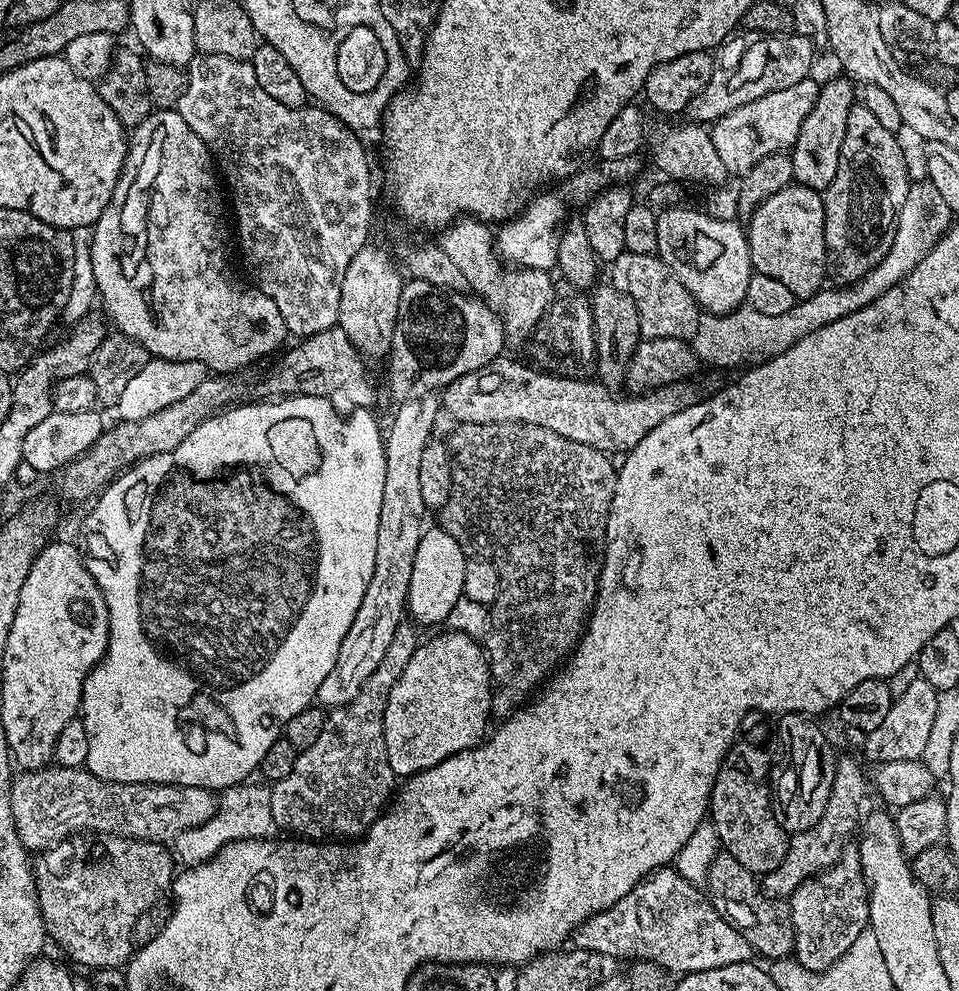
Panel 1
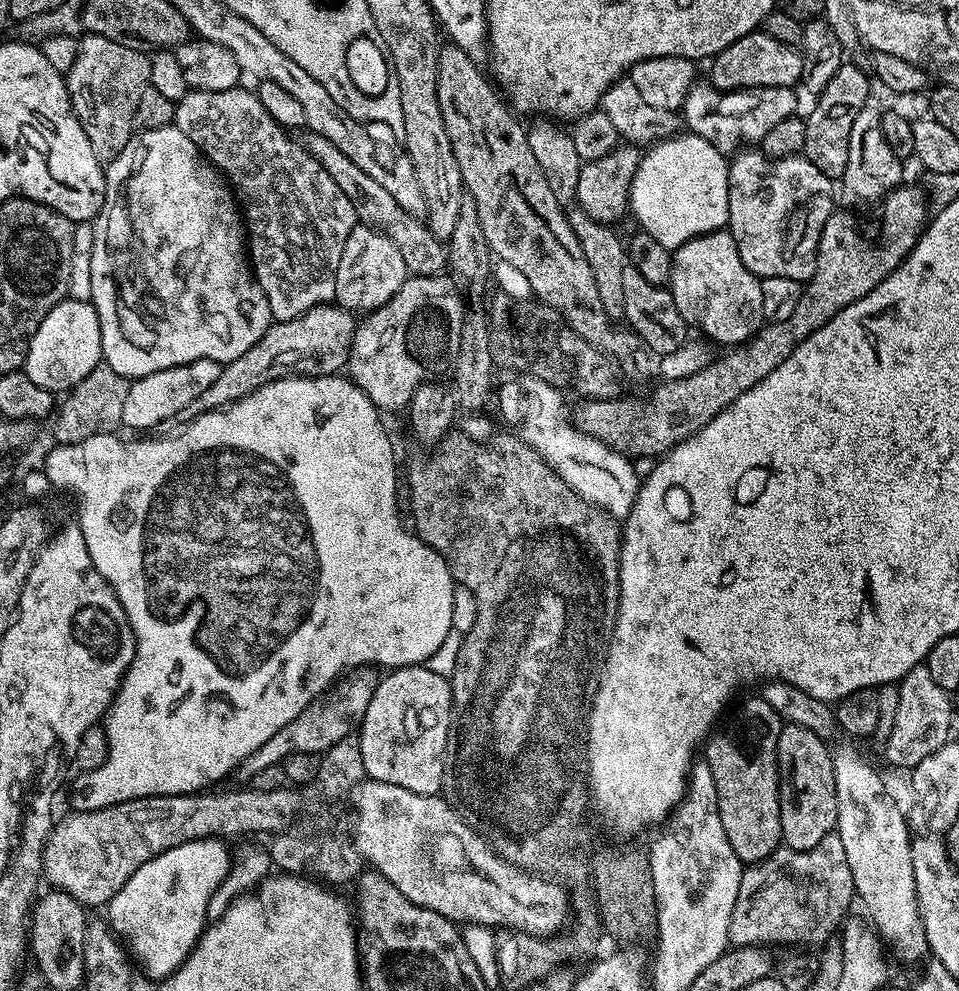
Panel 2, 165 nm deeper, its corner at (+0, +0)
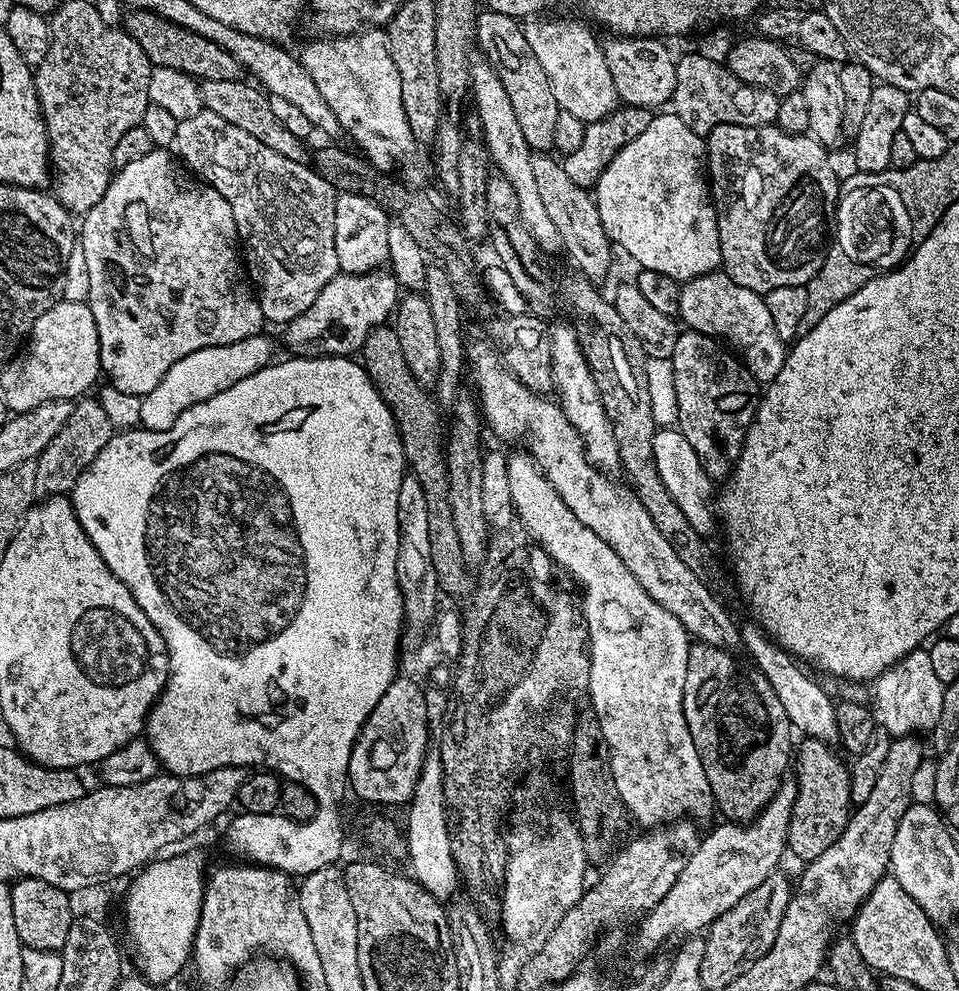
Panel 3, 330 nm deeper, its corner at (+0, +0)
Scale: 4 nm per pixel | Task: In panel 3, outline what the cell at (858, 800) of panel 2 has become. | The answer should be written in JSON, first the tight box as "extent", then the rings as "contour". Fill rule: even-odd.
{"extent":[740,623,839,743],"contour":[[[755,623],[742,624],[740,629],[741,645],[750,654],[749,659],[770,682],[771,689],[778,696],[782,708],[793,729],[800,729],[805,737],[833,743],[839,737],[836,704],[823,685],[810,678],[806,671],[787,651],[778,647],[771,637]],[[753,624],[753,625],[752,625]],[[804,670],[804,671],[803,671]],[[835,738],[835,739],[834,739]]]}

